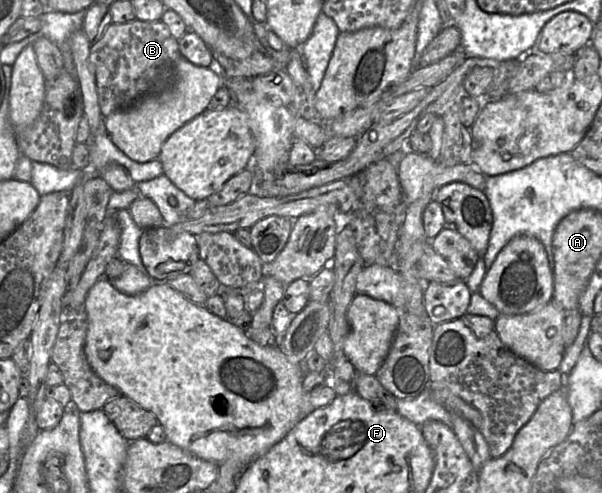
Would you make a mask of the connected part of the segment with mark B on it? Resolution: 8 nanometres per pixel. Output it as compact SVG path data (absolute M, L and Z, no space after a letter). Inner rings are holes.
M134 19L123 24L111 23L90 48L102 116L106 118L113 112L131 106L141 97L170 89L174 64L180 58L178 40L161 20Z

